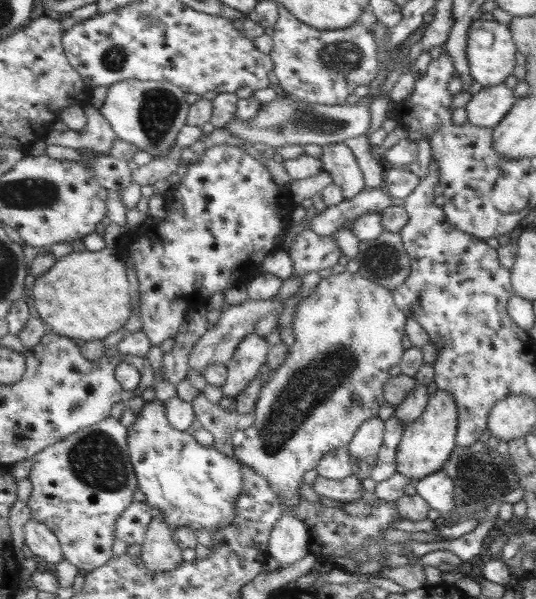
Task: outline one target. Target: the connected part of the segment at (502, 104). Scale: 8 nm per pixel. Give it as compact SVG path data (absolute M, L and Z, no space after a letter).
M503 82L483 86L464 106L467 121L472 126L493 129L514 104L512 92L513 88L506 87Z

